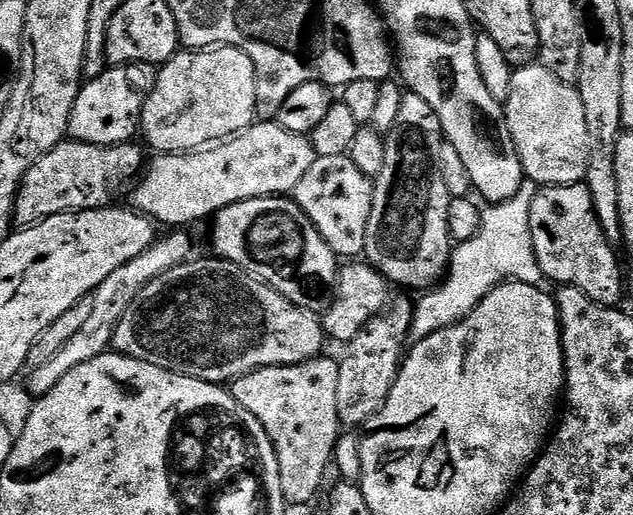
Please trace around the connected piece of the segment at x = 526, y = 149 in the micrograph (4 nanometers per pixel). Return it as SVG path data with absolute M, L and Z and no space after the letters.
M535 62L519 67L512 78L512 86L508 98L504 101L506 110L506 125L510 131L512 142L518 151L518 157L522 163L522 170L527 181L533 182L538 186L553 186L556 184L580 184L586 179L586 171L588 170L588 122L584 122L584 102L580 102L580 94L574 84L565 84L560 82L560 78L556 78L556 74L552 74L548 69L543 68L541 63Z

